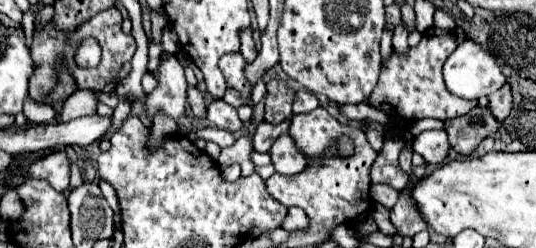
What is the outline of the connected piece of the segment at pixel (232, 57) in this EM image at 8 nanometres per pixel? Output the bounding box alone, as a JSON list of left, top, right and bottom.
[219,52,253,100]

